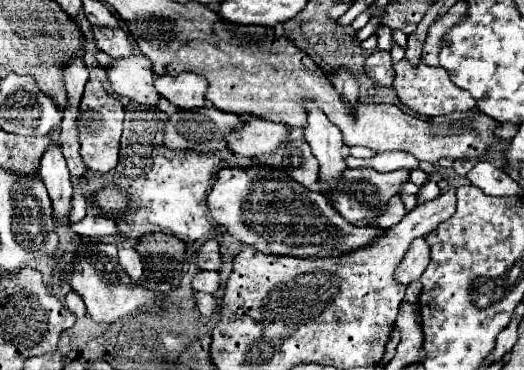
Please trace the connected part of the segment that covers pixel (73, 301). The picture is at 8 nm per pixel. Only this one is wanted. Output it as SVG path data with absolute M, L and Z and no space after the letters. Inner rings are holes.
M69 291L69 293L67 293L67 297L65 297L65 305L69 307L69 311L71 311L75 317L83 317L83 315L85 315L83 299L81 299L75 291Z

